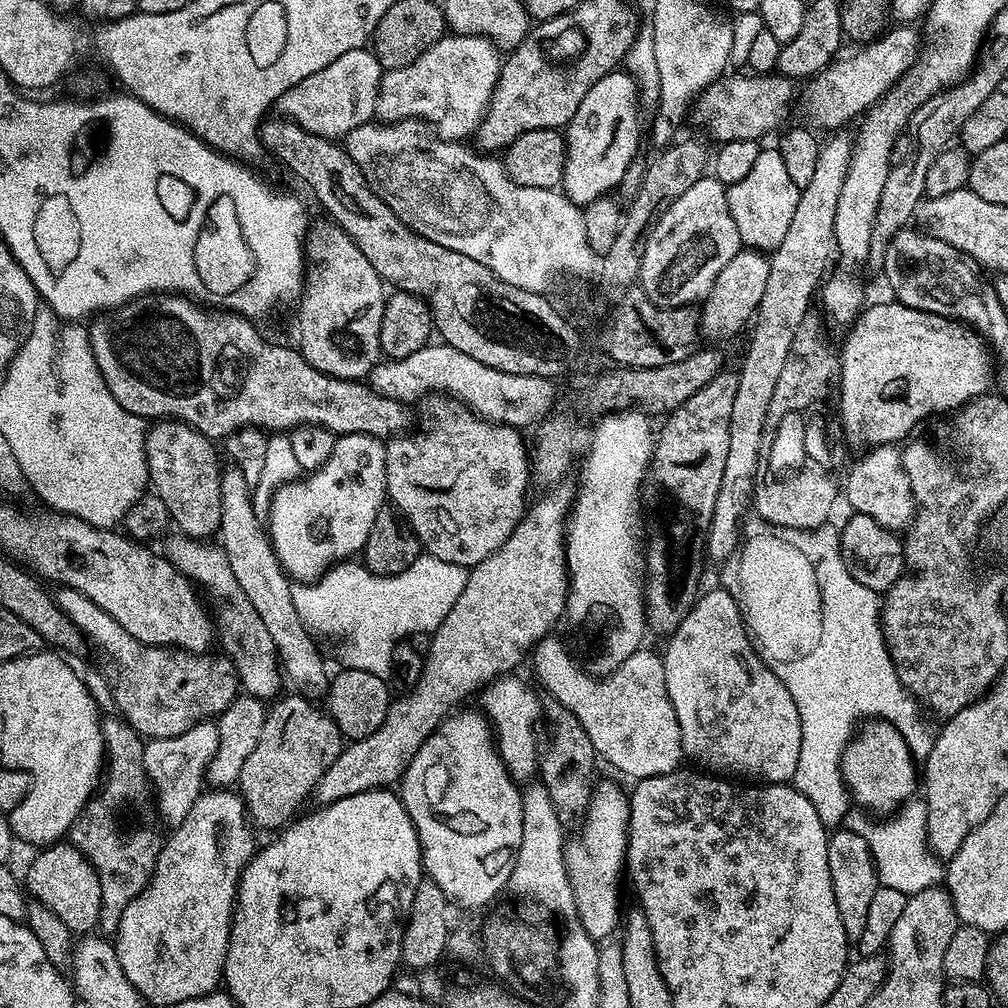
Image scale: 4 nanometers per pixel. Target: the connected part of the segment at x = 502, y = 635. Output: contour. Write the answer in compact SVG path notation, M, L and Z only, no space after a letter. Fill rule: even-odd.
M568 482L553 484L551 488L543 493L544 497L542 497L533 508L531 505L531 507L525 511L524 516L518 522L518 526L514 530L514 534L510 534L510 538L506 538L506 542L502 542L502 546L498 550L494 550L494 554L490 554L490 558L486 558L482 563L477 564L475 568L469 571L468 582L464 587L462 594L458 596L458 602L454 602L450 614L446 616L442 622L442 626L438 626L436 631L431 633L430 640L432 640L432 645L429 646L428 650L426 649L424 669L421 672L421 677L418 678L417 684L402 694L405 696L400 696L397 700L395 697L395 699L389 703L386 718L382 722L382 726L378 726L378 730L374 730L374 734L370 734L361 740L351 741L351 743L345 747L344 751L340 753L340 757L324 771L314 793L314 800L317 800L315 802L317 805L323 806L326 804L333 804L342 798L350 798L359 792L371 792L374 788L387 789L389 786L395 785L400 777L404 775L405 770L410 766L414 754L418 754L418 750L422 750L422 742L426 742L426 738L432 736L433 732L440 727L442 721L449 715L449 713L453 710L459 709L461 705L463 705L460 703L462 703L467 696L474 695L476 691L477 695L481 690L487 688L492 681L499 680L502 676L515 673L517 671L516 667L518 667L523 660L525 663L526 657L531 653L532 649L536 647L536 643L555 629L552 627L559 622L560 616L562 620L568 606L569 575L568 554L566 551L566 525L570 520L570 513L574 507L576 493L577 489L573 487L573 485L571 488L571 486L568 485Z

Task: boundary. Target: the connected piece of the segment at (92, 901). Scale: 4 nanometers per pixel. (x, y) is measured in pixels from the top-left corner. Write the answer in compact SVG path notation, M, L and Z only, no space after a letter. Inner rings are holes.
M57 842L37 852L40 853L28 864L28 873L23 873L22 876L27 895L33 900L42 901L54 914L58 914L58 918L66 922L66 926L73 934L91 933L99 923L102 906L102 886L96 873L96 867L70 842Z

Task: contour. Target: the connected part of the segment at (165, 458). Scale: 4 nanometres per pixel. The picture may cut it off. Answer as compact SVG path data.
M161 420L147 429L144 449L151 491L166 502L169 521L193 540L215 537L222 522L222 467L217 445L178 420Z

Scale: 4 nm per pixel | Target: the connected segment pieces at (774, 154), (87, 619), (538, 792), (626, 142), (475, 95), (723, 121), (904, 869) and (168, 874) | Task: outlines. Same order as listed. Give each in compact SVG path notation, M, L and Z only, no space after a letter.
M765 147L761 150L758 162L754 162L754 170L750 170L750 174L742 178L742 182L727 185L727 190L730 214L734 218L734 226L738 226L741 245L765 254L782 246L782 238L786 238L786 229L794 219L794 209L798 207L801 189L794 186L786 171L779 147Z
M57 587L56 605L74 626L112 663L112 696L119 715L148 740L186 734L195 724L219 717L236 701L241 691L238 668L227 655L193 654L171 646L138 642L106 610L94 606L86 594L73 588Z
M529 783L522 792L522 846L516 851L516 865L508 879L507 891L541 904L548 912L572 918L576 915L576 903L564 861L564 832L566 825L558 818L558 810L554 810L544 783Z
M623 70L607 72L590 90L586 90L586 98L578 105L578 111L574 118L570 118L568 127L564 132L564 178L562 191L570 198L570 202L578 205L586 205L594 202L594 198L607 196L613 190L619 189L626 170L637 159L636 151L640 148L640 112L641 105L638 103L636 80Z
M445 34L410 66L385 71L380 79L376 116L384 122L422 120L443 140L467 141L488 108L501 63L500 49L486 38Z
M781 74L747 75L721 76L706 86L706 90L696 97L690 109L691 119L696 119L700 124L708 124L708 132L716 139L717 145L743 140L763 141L764 135L772 131L775 133L781 127L779 124L788 116L788 107L792 104L792 95L797 85Z
M923 799L909 800L887 818L868 819L872 820L863 820L850 810L844 815L842 828L866 838L876 863L876 877L883 887L902 890L904 896L910 897L927 888L937 887L945 879L945 865L928 845L928 806Z
M205 790L200 793L198 802L190 806L190 814L182 818L182 822L171 829L172 837L163 841L159 858L156 860L156 868L152 872L152 880L148 885L122 910L120 921L114 933L114 943L118 962L122 962L122 970L126 970L126 978L138 990L149 1005L164 1004L170 1006L174 1002L186 1002L190 998L205 996L217 991L221 987L224 978L224 963L226 962L226 950L230 942L230 930L232 929L232 914L236 911L236 892L240 889L240 875L257 851L258 843L252 837L253 825L248 819L248 812L244 808L244 799L236 790Z

